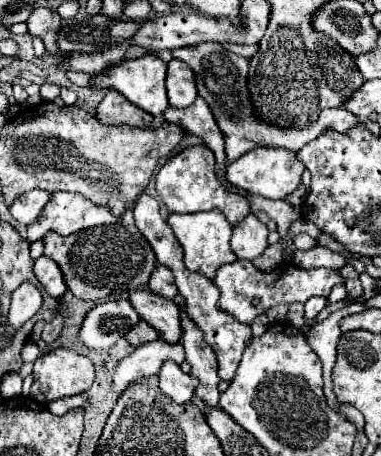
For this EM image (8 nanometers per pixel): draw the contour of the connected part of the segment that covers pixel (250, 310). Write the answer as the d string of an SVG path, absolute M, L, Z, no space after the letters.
M234 261L218 269L212 283L220 289L218 309L234 315L240 323L252 323L254 317L266 313L274 305L292 305L306 303L310 297L328 297L334 285L344 283L342 275L334 269L302 269L294 263L280 263L274 271L260 271L250 261Z

